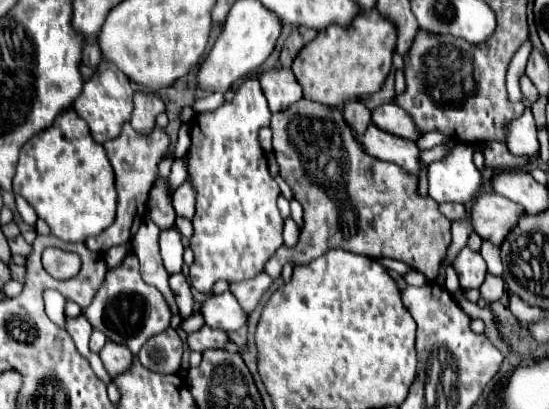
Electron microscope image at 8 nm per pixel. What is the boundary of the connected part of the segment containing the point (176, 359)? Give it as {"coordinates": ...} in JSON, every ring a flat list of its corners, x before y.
{"coordinates":[[168,327,166,331,154,335,144,343,138,357,144,367,156,373,176,373,182,363,184,343,176,329]]}

